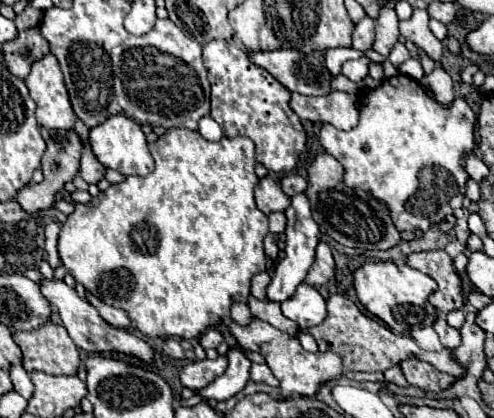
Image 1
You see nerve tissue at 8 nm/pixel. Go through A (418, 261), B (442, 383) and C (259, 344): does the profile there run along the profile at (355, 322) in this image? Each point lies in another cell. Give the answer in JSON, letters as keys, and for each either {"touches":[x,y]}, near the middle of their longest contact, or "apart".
{"A":"apart","B":{"touches":[428,364]},"C":{"touches":[337,353]}}

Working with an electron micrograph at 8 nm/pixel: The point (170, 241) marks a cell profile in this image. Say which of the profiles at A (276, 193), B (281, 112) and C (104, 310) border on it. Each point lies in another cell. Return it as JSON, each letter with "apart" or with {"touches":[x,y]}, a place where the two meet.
{"A":{"touches":[255,200]},"B":{"touches":[248,138]},"C":{"touches":[112,306]}}

